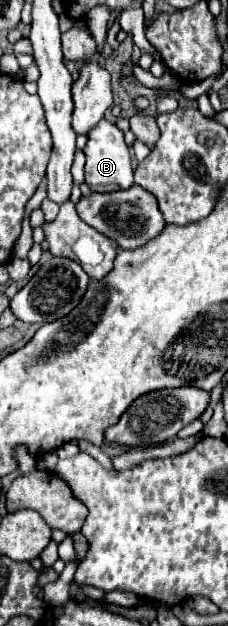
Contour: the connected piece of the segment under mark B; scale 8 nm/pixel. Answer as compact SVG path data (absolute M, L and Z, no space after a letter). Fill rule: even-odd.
M100 120L88 134L88 144L84 146L86 154L86 184L92 192L110 192L112 188L130 188L132 180L132 162L130 152L124 142L124 134L118 130L116 124L108 120Z

